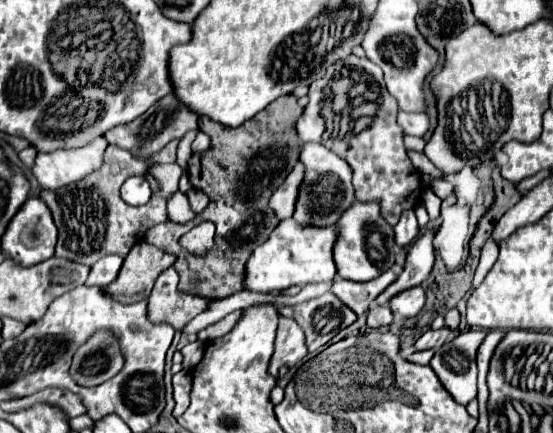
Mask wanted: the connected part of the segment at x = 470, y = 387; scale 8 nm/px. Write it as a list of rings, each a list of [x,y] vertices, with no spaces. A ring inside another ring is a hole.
[[[474,330],[462,332],[452,342],[444,344],[430,362],[442,386],[462,406],[466,406],[470,400],[476,398],[474,356],[478,344],[482,342],[482,336],[486,336],[486,332],[474,332]]]

